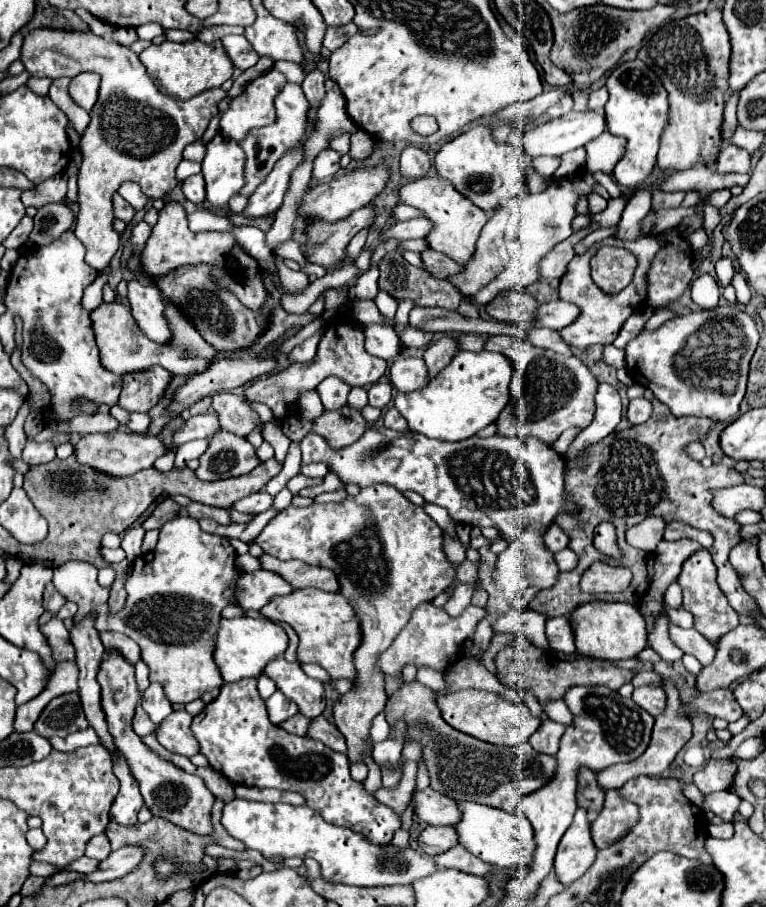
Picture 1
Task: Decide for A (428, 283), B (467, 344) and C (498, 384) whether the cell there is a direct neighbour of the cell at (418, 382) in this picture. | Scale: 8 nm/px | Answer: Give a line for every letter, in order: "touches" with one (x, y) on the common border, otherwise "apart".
A: apart
B: apart
C: touches (413, 390)

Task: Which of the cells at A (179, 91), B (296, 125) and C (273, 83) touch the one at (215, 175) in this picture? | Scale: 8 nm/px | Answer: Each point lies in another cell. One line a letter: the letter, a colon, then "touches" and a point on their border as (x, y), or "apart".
A: apart
B: touches (243, 167)
C: touches (229, 135)

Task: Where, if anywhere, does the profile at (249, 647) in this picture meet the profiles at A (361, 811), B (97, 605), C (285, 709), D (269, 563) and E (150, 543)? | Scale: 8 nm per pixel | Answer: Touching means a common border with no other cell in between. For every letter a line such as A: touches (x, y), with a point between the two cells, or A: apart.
A: touches (240, 679)
B: touches (212, 654)
C: apart
D: apart
E: apart

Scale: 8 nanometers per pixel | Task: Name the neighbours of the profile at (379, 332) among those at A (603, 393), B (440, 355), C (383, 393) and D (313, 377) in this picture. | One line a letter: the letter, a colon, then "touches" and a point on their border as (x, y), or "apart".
A: apart
B: apart
C: apart
D: touches (366, 348)

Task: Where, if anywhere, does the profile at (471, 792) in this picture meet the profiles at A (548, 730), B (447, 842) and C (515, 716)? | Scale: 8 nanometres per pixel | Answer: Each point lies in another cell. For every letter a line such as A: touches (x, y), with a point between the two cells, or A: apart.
A: touches (538, 752)
B: apart
C: touches (472, 735)

